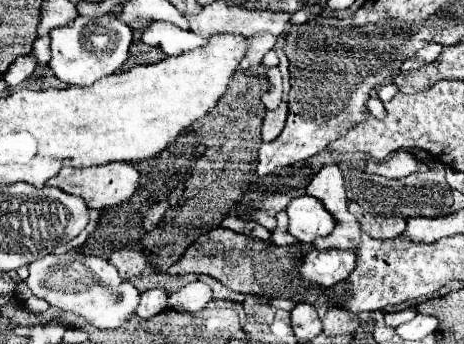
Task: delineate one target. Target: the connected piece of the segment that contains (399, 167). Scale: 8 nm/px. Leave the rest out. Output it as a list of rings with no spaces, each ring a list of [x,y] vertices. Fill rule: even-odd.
[[[397,151],[395,155],[391,155],[389,159],[379,161],[379,163],[369,161],[365,167],[365,173],[383,175],[387,179],[403,179],[415,171],[417,171],[417,159],[405,151]]]

